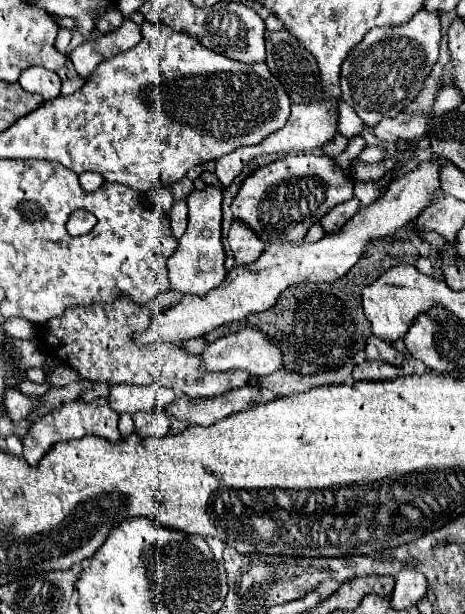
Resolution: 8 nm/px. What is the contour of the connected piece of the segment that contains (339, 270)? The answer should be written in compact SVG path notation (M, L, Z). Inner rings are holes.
M432 158L428 162L420 162L420 166L414 168L412 172L392 180L384 198L380 198L372 206L362 206L352 216L352 220L348 220L338 232L324 236L314 244L272 242L272 246L266 246L266 250L256 262L234 266L228 272L226 280L218 288L210 290L206 296L198 298L188 294L176 306L160 312L152 320L150 330L138 334L136 340L140 344L150 344L150 342L182 342L188 338L198 338L202 334L216 330L222 324L244 320L250 314L266 312L276 304L280 294L296 282L336 282L344 278L344 274L362 258L368 242L376 238L394 236L396 232L412 226L416 216L420 216L420 212L426 206L430 206L430 202L436 198L442 184L440 172L442 172L440 160Z

